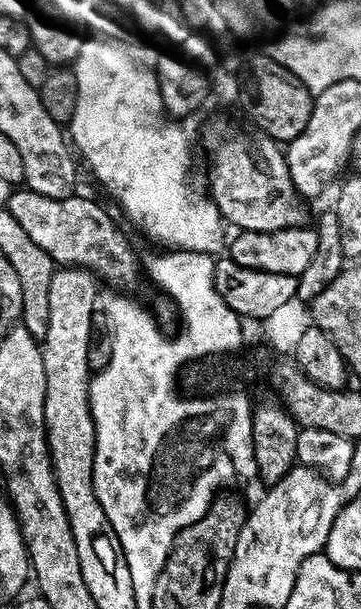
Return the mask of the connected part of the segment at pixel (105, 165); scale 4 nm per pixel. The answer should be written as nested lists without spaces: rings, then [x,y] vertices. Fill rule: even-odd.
[[[96,35],[84,39],[73,65],[77,78],[77,106],[69,125],[70,143],[81,160],[83,155],[92,174],[107,187],[108,194],[123,207],[128,222],[136,224],[149,239],[180,252],[219,254],[215,252],[225,248],[225,221],[215,204],[196,200],[187,185],[187,163],[191,160],[191,152],[186,134],[175,125],[178,123],[165,118],[156,53],[127,43],[126,39],[108,40]]]

